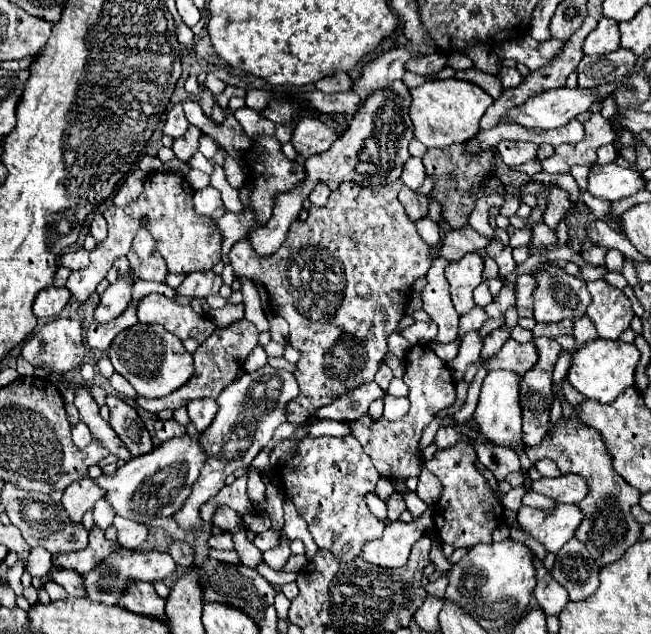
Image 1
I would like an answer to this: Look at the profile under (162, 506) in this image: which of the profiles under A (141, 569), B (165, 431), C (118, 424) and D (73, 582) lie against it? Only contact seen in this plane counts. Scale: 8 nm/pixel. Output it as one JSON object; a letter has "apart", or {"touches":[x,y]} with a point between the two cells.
{"A":"apart","B":{"touches":[174,436]},"C":{"touches":[143,454]},"D":"apart"}

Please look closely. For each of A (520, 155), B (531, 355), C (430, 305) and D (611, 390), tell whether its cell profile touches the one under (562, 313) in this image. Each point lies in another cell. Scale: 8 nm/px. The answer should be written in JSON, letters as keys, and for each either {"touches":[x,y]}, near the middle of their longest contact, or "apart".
{"A":"apart","B":"apart","C":"apart","D":"apart"}

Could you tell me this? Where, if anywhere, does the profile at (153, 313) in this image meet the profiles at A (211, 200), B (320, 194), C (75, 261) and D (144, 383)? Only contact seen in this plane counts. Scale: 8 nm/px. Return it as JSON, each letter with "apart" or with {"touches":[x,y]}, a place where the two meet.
{"A":"apart","B":"apart","C":"apart","D":{"touches":[164,328]}}

